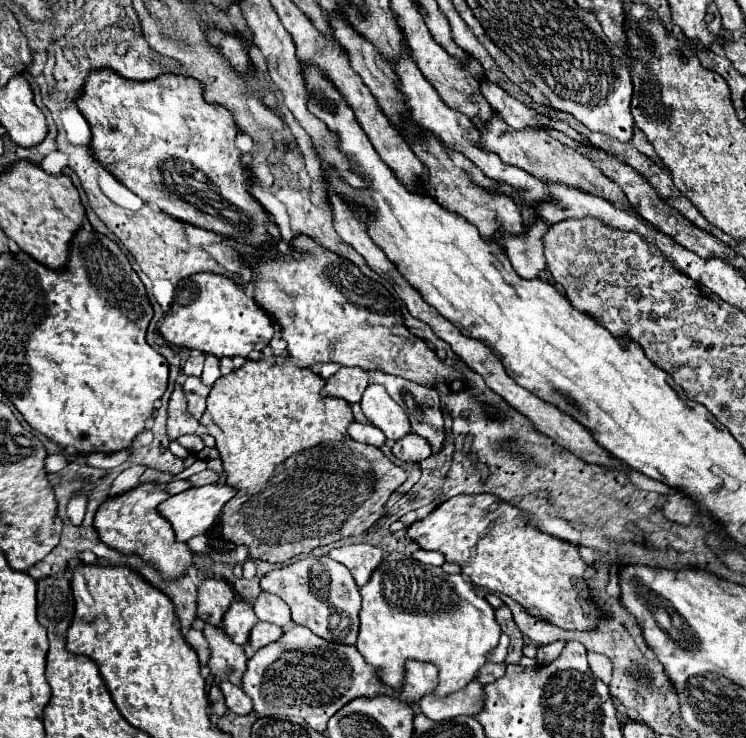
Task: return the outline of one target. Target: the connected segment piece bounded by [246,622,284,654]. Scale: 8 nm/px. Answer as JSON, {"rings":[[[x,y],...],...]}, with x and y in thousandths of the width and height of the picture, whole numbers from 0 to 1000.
{"rings":[[[346,843],[346,846],[338,851],[338,859],[335,859],[335,864],[332,864],[330,881],[338,886],[338,883],[349,881],[351,875],[370,870],[378,859],[381,859],[381,854],[378,854],[375,848],[367,848],[367,846],[359,846],[359,843]]]}

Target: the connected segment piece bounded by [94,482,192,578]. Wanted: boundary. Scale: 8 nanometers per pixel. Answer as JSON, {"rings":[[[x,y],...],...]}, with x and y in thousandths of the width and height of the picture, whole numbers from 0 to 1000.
{"rings":[[[212,653],[185,656],[166,669],[147,672],[134,683],[126,702],[126,715],[131,718],[131,726],[142,740],[155,743],[166,751],[182,748],[193,759],[206,764],[220,783],[239,783],[252,772],[252,767],[257,767],[257,748],[249,737],[241,737],[236,732],[231,710],[212,694],[212,683],[225,672],[228,669]]]}

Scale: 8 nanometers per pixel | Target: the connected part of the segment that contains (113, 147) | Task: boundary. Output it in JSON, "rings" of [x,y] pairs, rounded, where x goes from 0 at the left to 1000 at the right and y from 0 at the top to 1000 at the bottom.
{"rings":[[[123,95],[115,108],[113,125],[102,133],[102,144],[121,168],[126,214],[158,241],[174,260],[193,274],[209,276],[223,290],[255,301],[260,306],[300,317],[306,322],[327,322],[340,336],[362,322],[357,312],[359,290],[335,266],[327,244],[324,206],[314,198],[319,173],[311,154],[290,141],[279,141],[271,127],[271,114],[260,106],[236,100],[214,100],[206,108],[172,108],[161,106],[153,95]]]}

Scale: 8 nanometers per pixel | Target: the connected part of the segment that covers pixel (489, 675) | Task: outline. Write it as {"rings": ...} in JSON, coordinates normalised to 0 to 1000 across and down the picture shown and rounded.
{"rings":[[[654,897],[643,905],[641,911],[641,924],[643,927],[654,927],[654,924],[662,924],[668,919],[673,919],[678,913],[678,900],[662,900],[662,897]]]}

